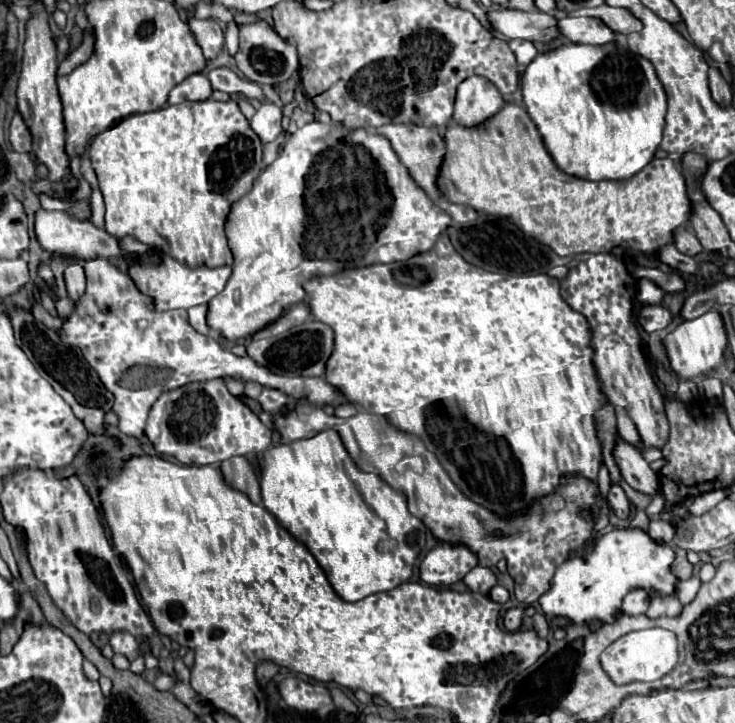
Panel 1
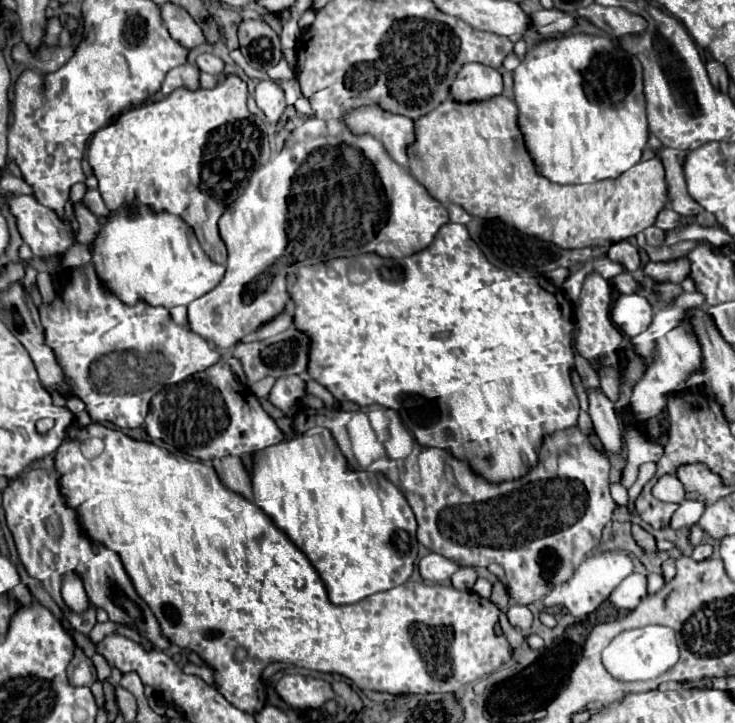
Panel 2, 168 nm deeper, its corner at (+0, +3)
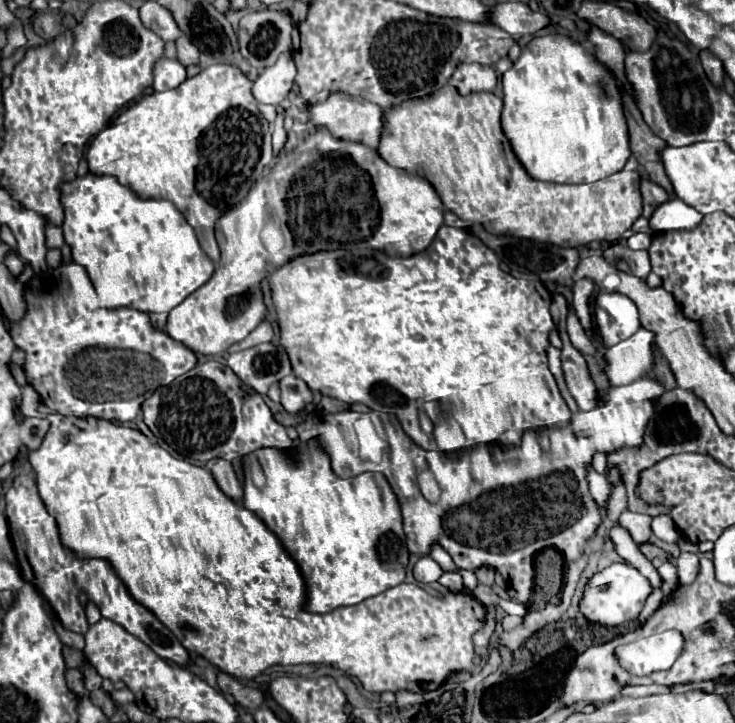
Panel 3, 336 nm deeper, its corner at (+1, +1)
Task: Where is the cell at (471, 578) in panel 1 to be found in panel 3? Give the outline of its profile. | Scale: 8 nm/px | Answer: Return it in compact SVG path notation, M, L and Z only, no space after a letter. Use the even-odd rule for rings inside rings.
M444 572L438 582L440 582L442 586L450 588L452 592L462 592L462 590L464 590L464 582L462 582L462 576L460 576L458 572Z

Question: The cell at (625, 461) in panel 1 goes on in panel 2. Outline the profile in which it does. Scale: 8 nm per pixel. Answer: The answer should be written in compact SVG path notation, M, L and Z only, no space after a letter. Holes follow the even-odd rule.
M587 388L589 396L589 416L593 420L593 428L605 446L607 452L621 450L621 430L613 410L613 402L601 392L601 388Z

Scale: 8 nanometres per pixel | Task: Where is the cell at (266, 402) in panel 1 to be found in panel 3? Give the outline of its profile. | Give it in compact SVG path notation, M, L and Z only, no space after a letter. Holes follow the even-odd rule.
M292 374L280 380L280 394L282 394L280 404L290 414L300 412L312 400L312 392L306 386L306 382L302 382L300 378L296 378Z

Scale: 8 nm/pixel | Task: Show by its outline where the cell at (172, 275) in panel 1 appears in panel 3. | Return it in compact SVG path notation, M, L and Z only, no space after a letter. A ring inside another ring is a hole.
M86 174L62 186L64 206L64 240L72 248L72 258L88 270L88 276L100 298L100 308L114 310L130 306L142 312L170 312L182 304L192 292L204 286L212 274L214 264L202 252L194 228L184 220L178 208L168 200L140 198L132 188L118 184L112 176Z

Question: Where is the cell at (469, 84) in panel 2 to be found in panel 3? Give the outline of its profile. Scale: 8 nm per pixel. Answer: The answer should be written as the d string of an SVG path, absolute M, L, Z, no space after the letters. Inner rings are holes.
M462 64L450 78L450 84L462 94L468 96L472 92L494 92L498 76L494 68L482 64Z

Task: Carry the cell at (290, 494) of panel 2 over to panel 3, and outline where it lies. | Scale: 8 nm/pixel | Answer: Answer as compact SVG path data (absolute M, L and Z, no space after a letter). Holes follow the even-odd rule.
M318 438L300 442L292 450L292 464L290 450L278 448L256 450L252 454L252 460L256 460L262 466L266 484L262 490L254 486L250 476L250 464L246 462L244 506L258 514L258 518L262 518L262 522L280 538L286 552L298 562L308 586L306 610L324 614L340 606L354 606L404 582L408 566L408 548L406 534L402 528L402 512L398 498L384 474L364 472L356 478L338 478L332 472L330 458L326 450L320 446Z

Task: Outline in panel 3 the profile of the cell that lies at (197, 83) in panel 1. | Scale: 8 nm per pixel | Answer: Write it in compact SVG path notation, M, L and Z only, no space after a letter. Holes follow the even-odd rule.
M160 58L154 66L154 84L152 88L156 92L164 92L168 88L176 88L186 80L186 66L182 66L178 60Z

